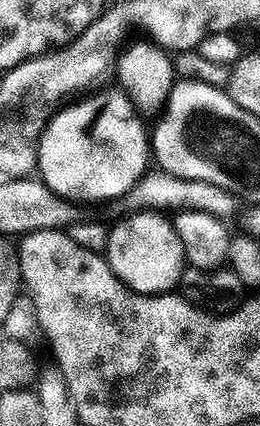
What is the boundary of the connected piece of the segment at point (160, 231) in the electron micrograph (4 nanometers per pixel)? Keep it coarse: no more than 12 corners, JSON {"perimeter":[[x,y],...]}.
{"perimeter":[[171,219],[111,225],[108,265],[133,292],[171,293],[186,267]]}

